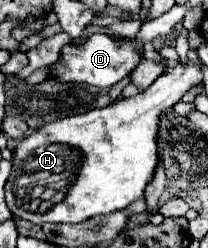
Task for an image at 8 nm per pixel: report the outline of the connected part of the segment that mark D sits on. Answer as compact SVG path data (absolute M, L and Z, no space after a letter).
M91 34L83 44L65 44L59 60L49 66L49 76L59 82L85 82L99 88L111 88L123 80L139 64L139 60L141 54L131 42L115 42L107 34Z

